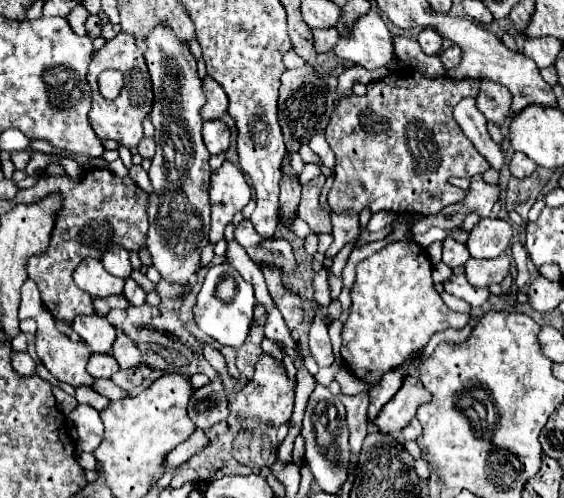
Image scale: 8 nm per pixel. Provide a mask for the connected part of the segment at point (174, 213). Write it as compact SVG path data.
M155 28L145 44L145 60L155 92L151 122L155 126L157 144L149 170L155 192L149 196L147 250L151 252L153 266L159 270L163 280L189 286L189 278L201 266L201 250L209 242L211 204L207 200L207 180L211 176L211 154L201 138L203 118L199 114L207 98L201 88L201 78L197 76L193 54L169 28Z

